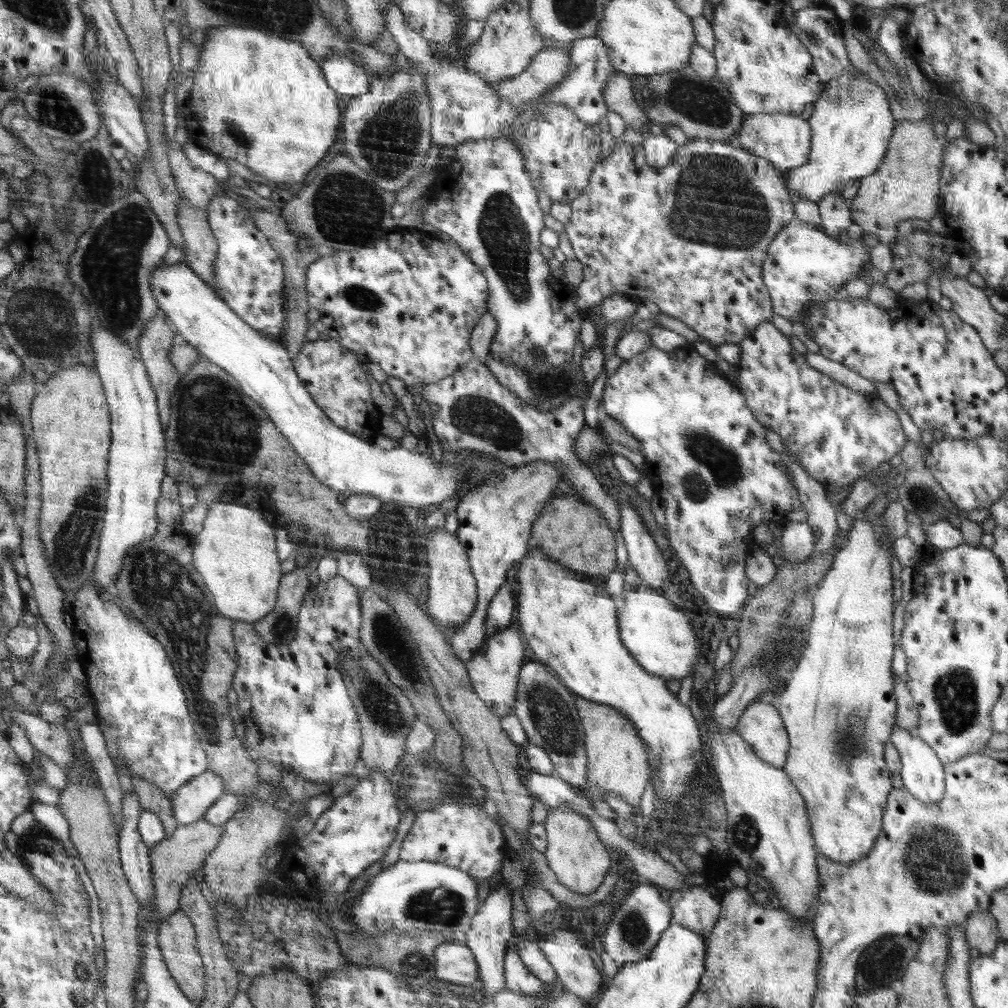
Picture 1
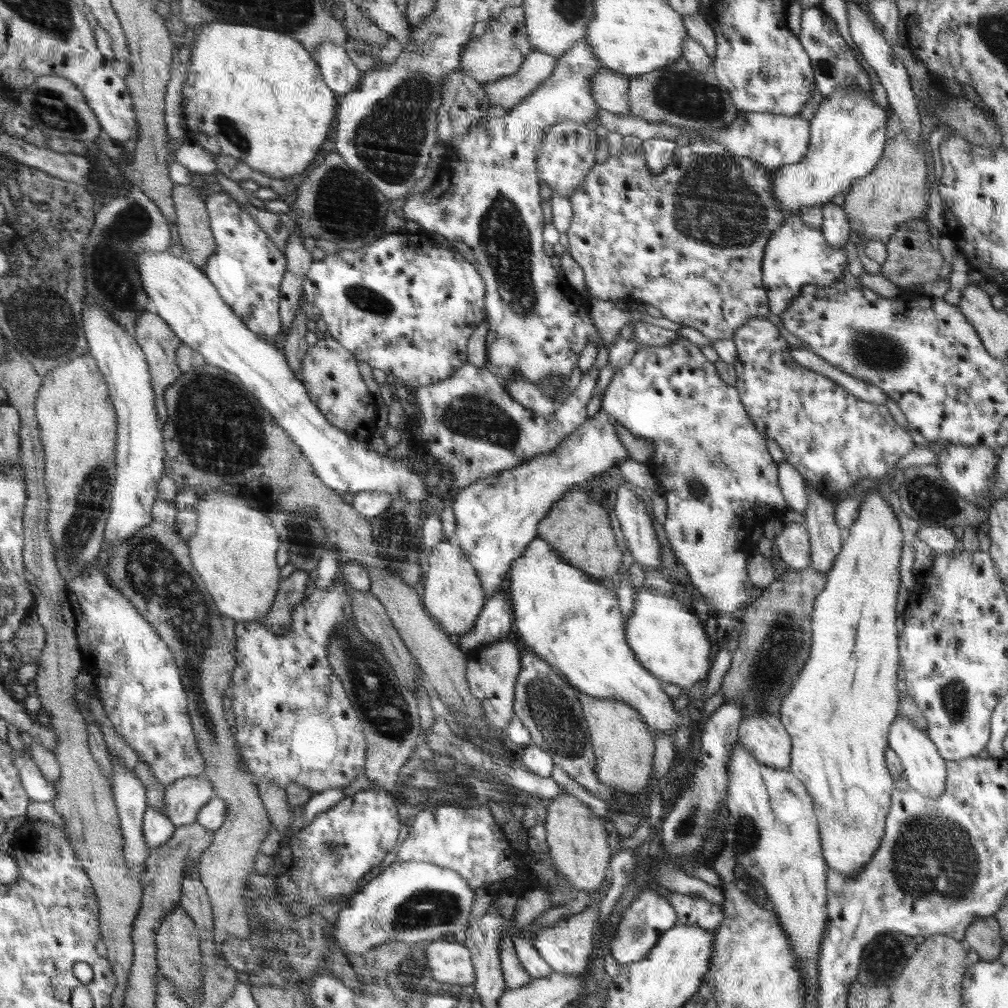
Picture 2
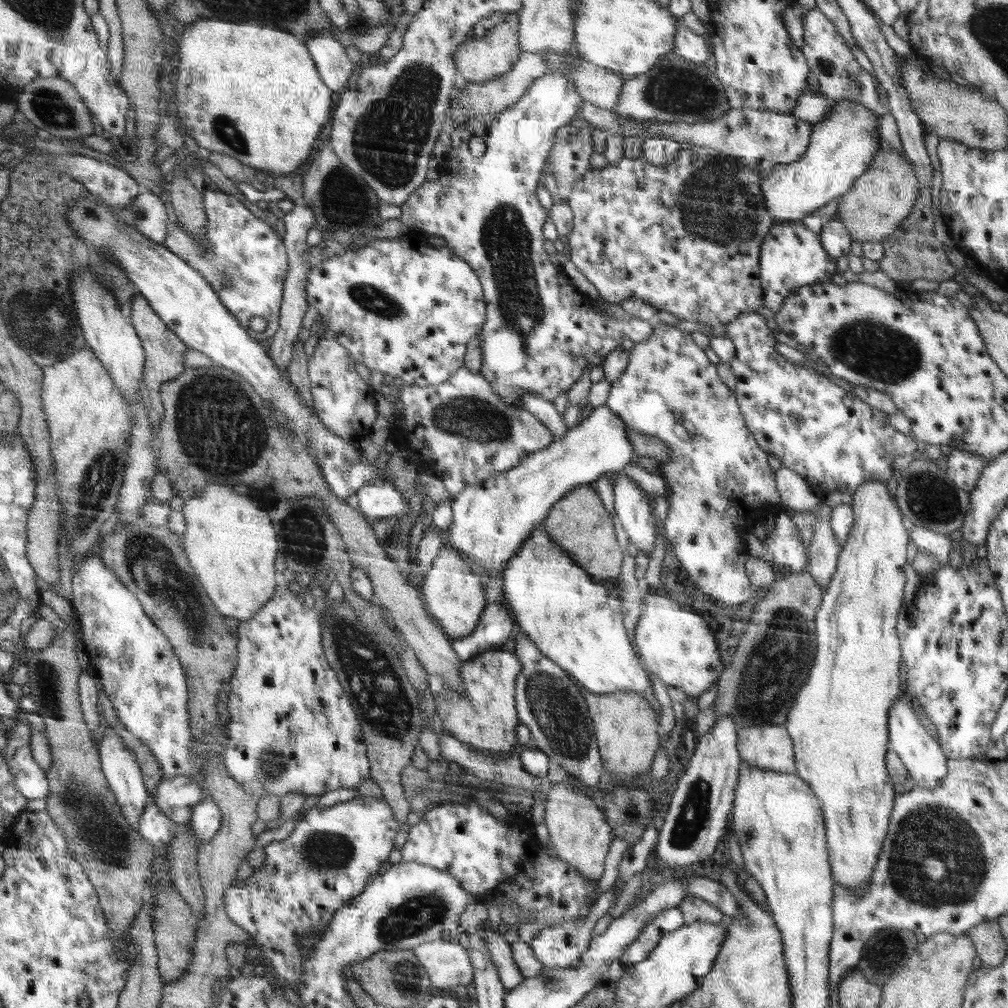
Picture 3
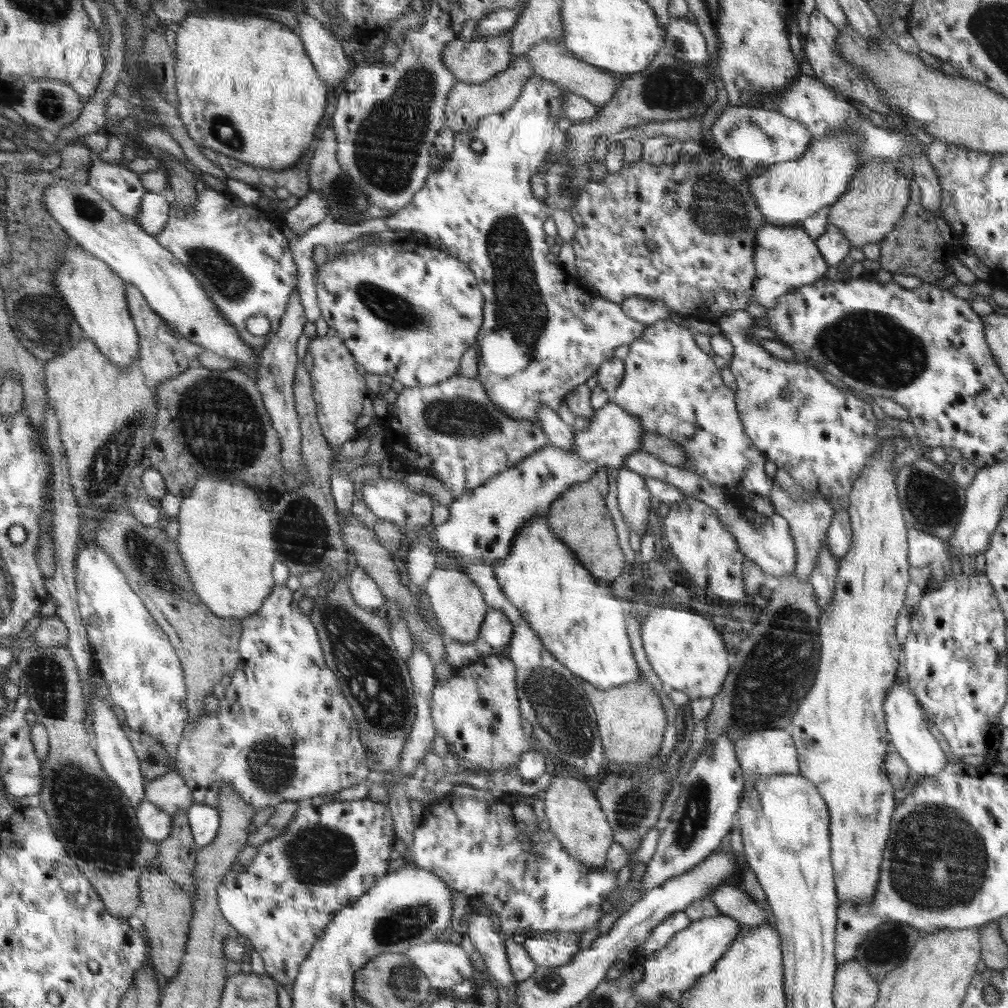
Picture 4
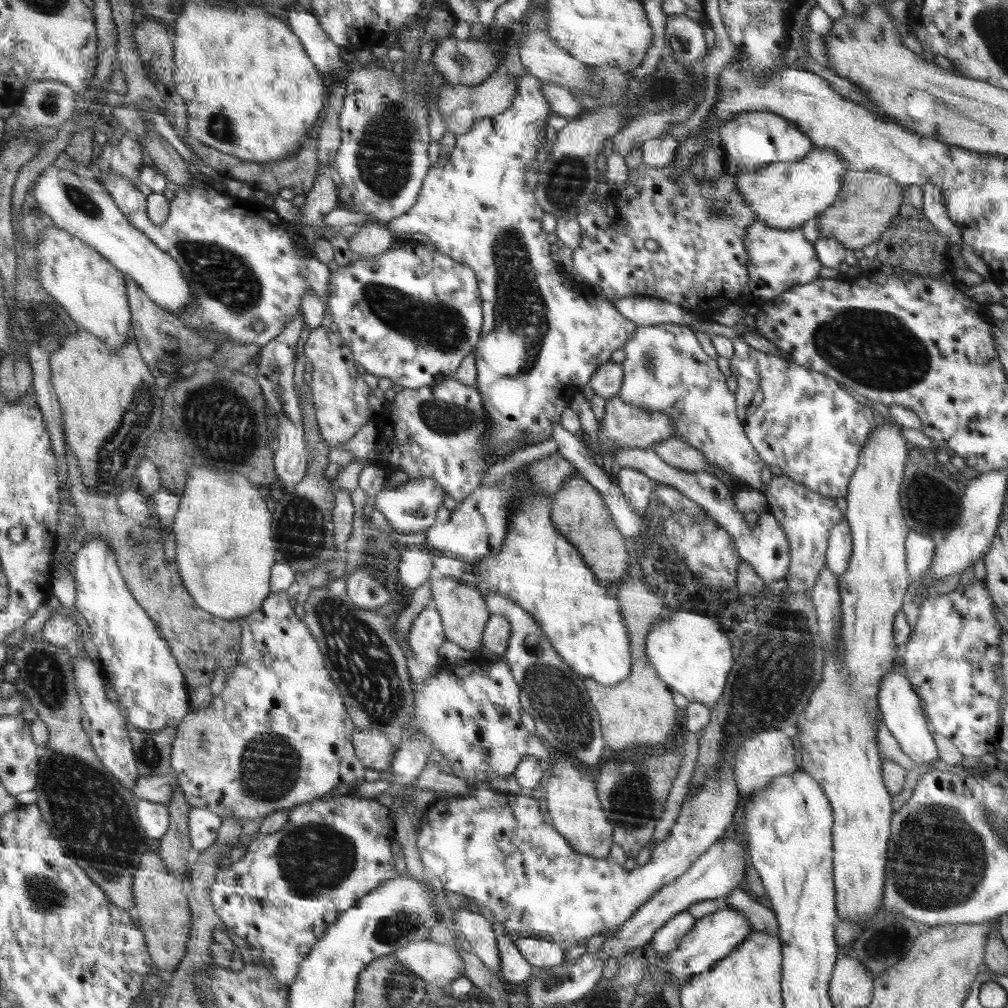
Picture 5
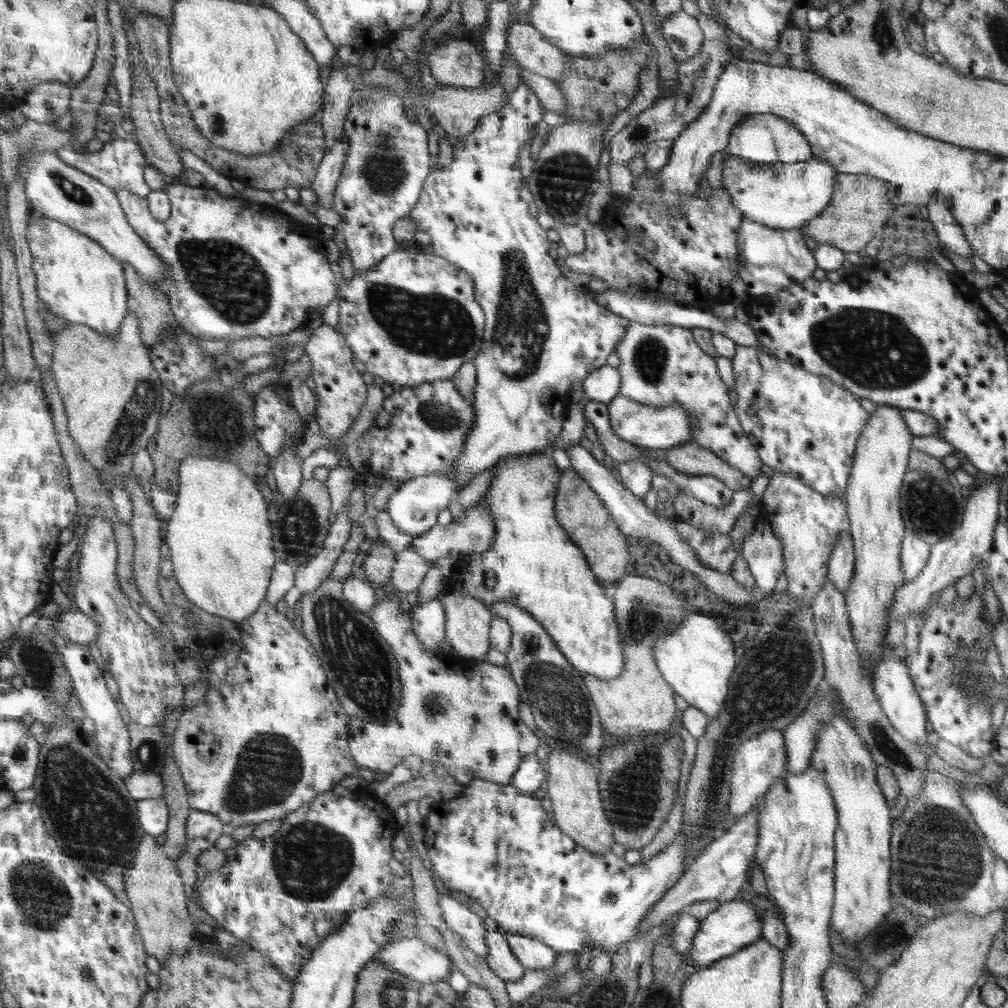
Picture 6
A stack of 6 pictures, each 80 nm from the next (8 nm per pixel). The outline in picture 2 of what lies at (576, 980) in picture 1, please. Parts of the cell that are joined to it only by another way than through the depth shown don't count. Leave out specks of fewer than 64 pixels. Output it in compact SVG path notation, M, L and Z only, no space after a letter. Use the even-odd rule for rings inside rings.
M599 903L587 906L583 912L562 918L552 928L545 927L532 937L534 948L538 950L540 956L552 967L553 971L567 977L583 977L589 973L590 954L592 954L595 944L592 936L599 913Z

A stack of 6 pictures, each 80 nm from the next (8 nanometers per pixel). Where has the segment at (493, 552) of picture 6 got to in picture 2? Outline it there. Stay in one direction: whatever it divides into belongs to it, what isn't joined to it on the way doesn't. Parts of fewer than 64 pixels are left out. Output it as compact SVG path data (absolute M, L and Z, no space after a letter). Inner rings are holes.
M538 537L534 538L522 556L513 562L504 587L513 606L516 630L522 636L526 647L549 662L554 669L560 670L575 689L582 690L582 694L596 698L616 699L629 704L642 715L645 723L655 730L655 735L659 732L674 732L675 757L679 754L684 756L688 752L692 742L690 726L688 726L690 722L686 716L678 716L674 712L672 700L660 690L656 675L652 676L634 654L629 641L624 636L624 620L620 616L616 596L610 592L610 588L604 588L604 584L600 586L592 582L585 571L567 563L549 542Z

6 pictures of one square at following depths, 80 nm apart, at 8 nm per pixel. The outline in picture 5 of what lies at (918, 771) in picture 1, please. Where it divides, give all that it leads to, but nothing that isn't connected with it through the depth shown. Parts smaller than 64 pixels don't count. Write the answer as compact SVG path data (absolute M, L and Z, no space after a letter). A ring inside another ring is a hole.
M892 668L888 674L884 674L884 677L879 680L877 699L886 728L896 738L900 748L904 751L904 754L910 757L914 766L929 765L939 758L936 743L932 739L932 730L928 725L929 722L922 708L921 700L910 681L900 670Z

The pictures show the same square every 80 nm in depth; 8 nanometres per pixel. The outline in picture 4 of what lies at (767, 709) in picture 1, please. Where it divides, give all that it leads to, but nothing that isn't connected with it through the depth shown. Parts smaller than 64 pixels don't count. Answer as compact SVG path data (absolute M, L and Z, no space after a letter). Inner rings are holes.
M772 728L747 734L737 740L736 753L743 778L796 774L800 769L800 755L788 729Z

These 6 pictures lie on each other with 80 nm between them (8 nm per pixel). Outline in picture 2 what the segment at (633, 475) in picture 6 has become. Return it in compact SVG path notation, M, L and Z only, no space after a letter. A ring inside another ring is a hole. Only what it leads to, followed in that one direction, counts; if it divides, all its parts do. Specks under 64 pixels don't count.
M627 484L617 489L614 514L620 521L626 547L634 560L643 566L644 571L656 568L660 564L660 544L646 513L646 504L636 489Z

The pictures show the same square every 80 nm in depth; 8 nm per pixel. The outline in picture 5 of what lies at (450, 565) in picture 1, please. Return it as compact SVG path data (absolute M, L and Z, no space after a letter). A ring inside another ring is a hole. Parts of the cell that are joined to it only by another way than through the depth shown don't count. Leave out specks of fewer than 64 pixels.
M444 576L432 582L432 601L441 615L444 626L444 638L463 648L469 658L481 655L481 646L483 646L483 634L491 611L488 609L488 603L485 596L476 587L470 587L455 577Z

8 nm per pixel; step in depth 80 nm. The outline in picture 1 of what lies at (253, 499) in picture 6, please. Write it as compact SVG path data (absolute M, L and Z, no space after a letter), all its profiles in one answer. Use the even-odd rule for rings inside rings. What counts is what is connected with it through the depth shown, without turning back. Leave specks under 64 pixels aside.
M240 502L211 503L202 532L195 538L194 562L202 578L206 581L206 586L212 591L217 609L223 615L235 621L248 621L254 623L261 618L268 616L272 608L277 604L276 590L278 582L281 582L282 572L280 572L280 558L276 556L276 540L274 540L274 530L259 512L246 508Z

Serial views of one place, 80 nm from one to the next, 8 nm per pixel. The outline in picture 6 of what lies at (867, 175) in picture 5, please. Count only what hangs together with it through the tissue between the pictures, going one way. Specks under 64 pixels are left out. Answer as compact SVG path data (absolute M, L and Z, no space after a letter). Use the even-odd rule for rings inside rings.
M837 174L835 178L834 194L826 206L825 210L812 221L801 226L801 232L810 238L813 238L818 245L828 243L834 245L836 248L847 252L859 252L862 250L877 234L880 232L890 218L890 213L894 210L891 204L890 187L888 183L881 178L876 178L870 174Z

